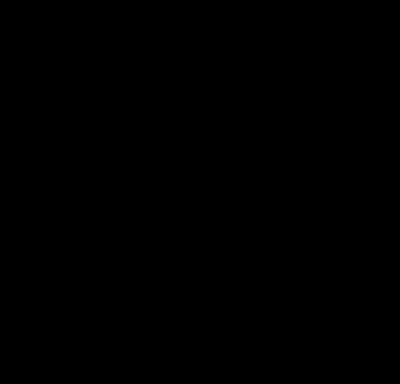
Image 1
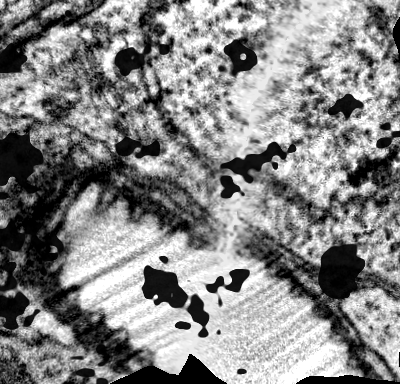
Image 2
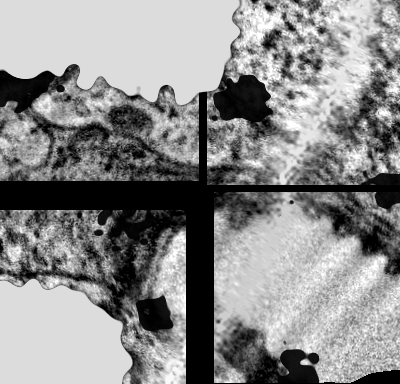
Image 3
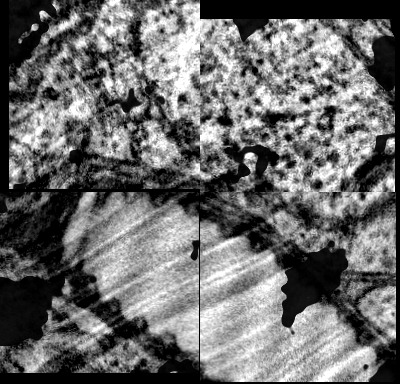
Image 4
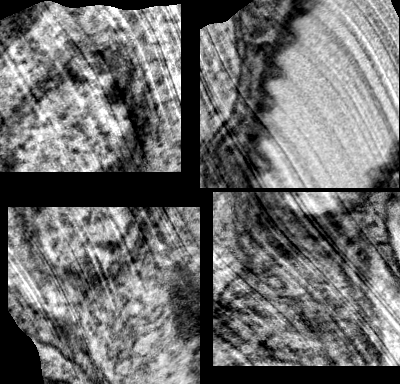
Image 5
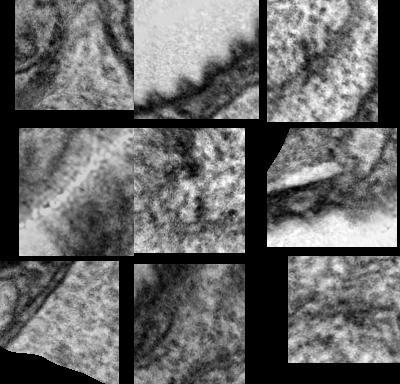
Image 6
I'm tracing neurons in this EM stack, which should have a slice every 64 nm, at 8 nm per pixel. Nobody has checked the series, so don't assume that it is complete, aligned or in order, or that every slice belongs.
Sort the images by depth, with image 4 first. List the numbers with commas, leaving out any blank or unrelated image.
4, 2, 3, 6, 5

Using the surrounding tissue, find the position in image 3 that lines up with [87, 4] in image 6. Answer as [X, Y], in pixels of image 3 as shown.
[49, 112]

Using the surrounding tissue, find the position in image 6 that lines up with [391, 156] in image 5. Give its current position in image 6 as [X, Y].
[286, 227]

